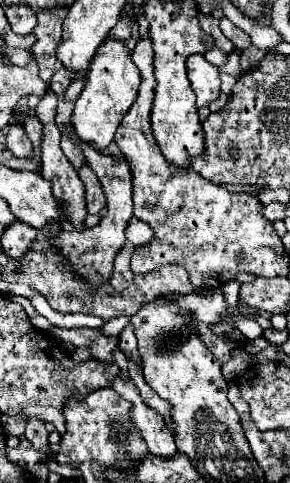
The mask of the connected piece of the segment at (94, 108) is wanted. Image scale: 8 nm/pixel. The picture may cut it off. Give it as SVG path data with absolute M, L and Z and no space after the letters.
M106 40L92 58L90 72L86 76L86 86L80 92L74 114L72 126L80 140L94 142L96 148L102 152L114 140L114 134L126 114L126 110L134 104L136 92L140 86L140 72L130 60L130 50L126 50L124 42Z

